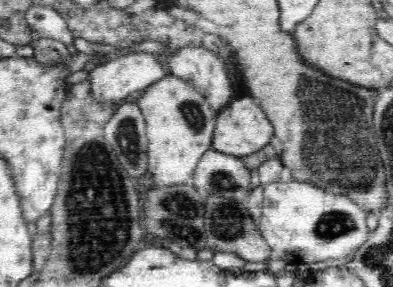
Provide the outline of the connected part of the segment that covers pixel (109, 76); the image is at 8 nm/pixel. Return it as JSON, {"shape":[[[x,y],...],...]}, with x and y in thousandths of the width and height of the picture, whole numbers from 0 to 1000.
{"shape":[[[384,181],[313,188],[265,223],[252,223],[229,244],[226,275],[232,293],[226,296],[226,321],[239,355],[293,362],[298,369],[336,321],[369,314],[425,258],[425,247],[420,247],[420,237],[415,237],[415,226],[410,226],[410,216],[399,206],[397,188]]]}

